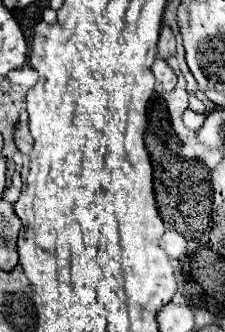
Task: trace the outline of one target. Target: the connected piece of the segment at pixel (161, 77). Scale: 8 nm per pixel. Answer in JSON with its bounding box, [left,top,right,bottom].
[152,59,176,92]

